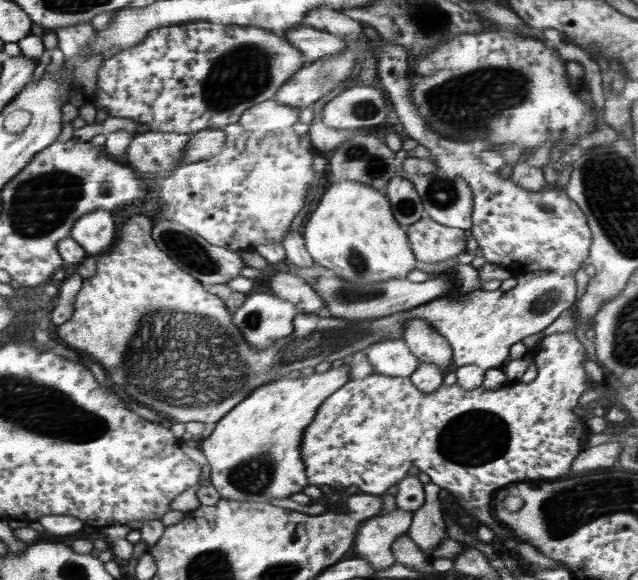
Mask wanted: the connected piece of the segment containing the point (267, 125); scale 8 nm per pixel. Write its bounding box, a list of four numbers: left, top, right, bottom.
[238,100,300,133]

